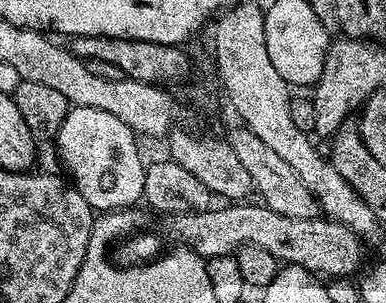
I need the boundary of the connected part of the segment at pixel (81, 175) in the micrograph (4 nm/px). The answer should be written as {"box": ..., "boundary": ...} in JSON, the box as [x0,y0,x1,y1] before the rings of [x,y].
{"box":[57,107,145,214],"boundary":[[[97,107],[68,108],[59,128],[57,144],[70,184],[82,195],[85,203],[89,203],[91,210],[100,214],[110,209],[127,211],[135,207],[130,205],[144,200],[145,157],[138,149],[137,135],[121,123],[121,119],[109,115],[109,111],[97,111]]]}

